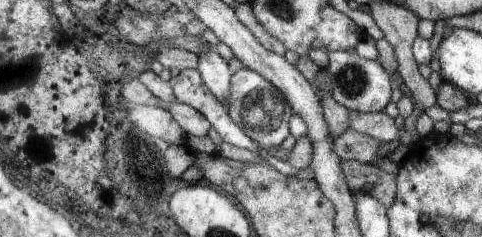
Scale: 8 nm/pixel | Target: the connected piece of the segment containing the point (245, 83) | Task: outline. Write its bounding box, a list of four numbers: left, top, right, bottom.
[227,67,293,146]

